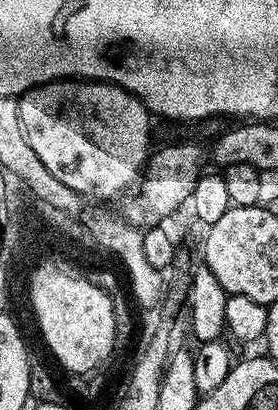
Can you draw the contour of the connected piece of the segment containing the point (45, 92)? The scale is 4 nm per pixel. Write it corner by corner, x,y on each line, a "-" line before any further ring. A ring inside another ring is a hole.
71,77
25,91
16,106
25,146
42,162
55,184
67,186
87,200
98,201
94,199
125,196
139,182
152,154
152,116
130,91
114,83

